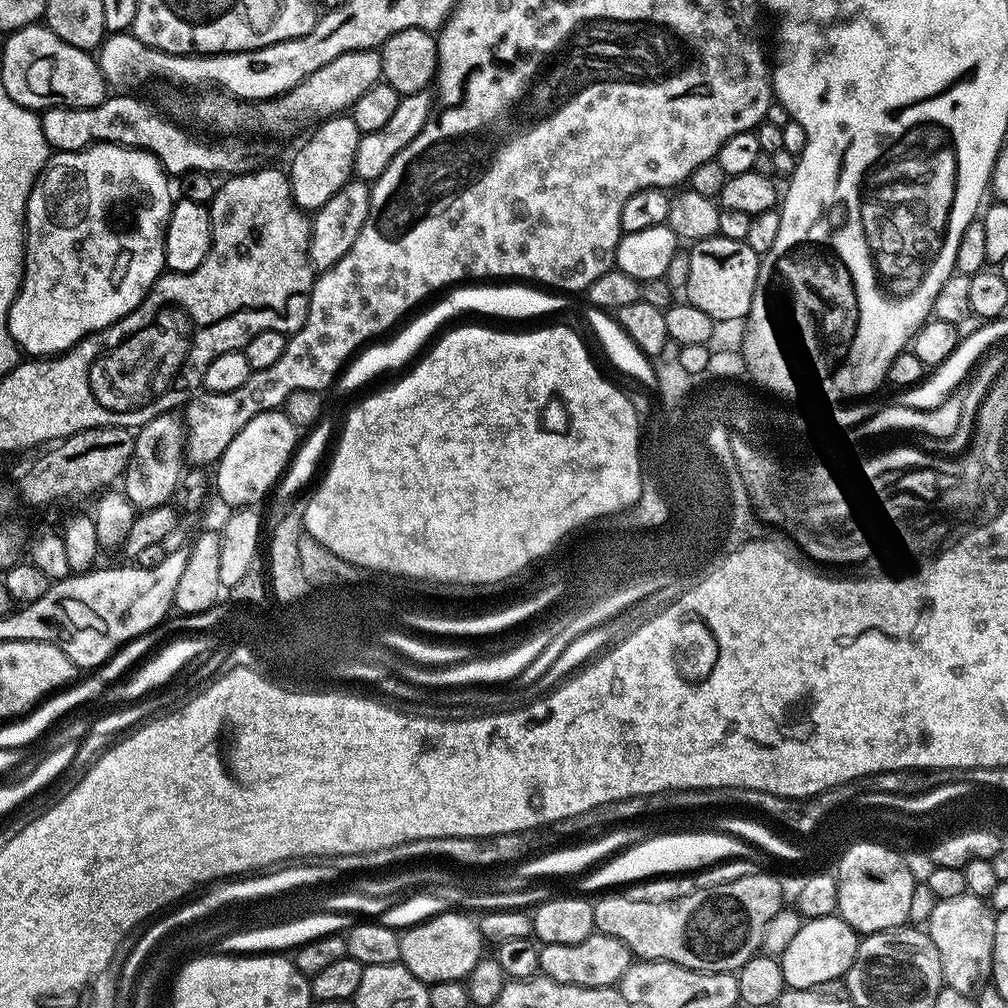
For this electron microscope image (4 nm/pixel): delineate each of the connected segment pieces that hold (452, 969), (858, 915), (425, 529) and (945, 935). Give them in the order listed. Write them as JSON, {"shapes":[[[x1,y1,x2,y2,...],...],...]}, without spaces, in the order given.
{"shapes":[[[445,910,440,915,400,932,399,963,404,964,406,970,423,984,463,981,485,955,486,941,480,935,479,923,463,914,468,915,460,910]],[[855,842,843,849,840,869,834,875,838,886,836,912,857,933,889,932,909,923,910,898,918,880,912,877,908,864,892,848,884,844]],[[564,323,555,324,553,328,536,328,533,332,499,332,480,324,456,328,446,333,436,345,432,344,403,373,405,376,397,384,366,397,356,412,349,414,348,429,341,434,340,441,335,441,332,476,317,486,316,500,308,504,303,531,346,563,370,572,384,572,390,576,394,572,407,571,416,576,437,576,444,580,468,580,471,584,481,584,484,580,508,575,532,556,540,555,572,525,634,500,637,494,635,428,640,416,631,398,596,369,584,345,585,337]],[[965,894,936,901,926,931,934,946,938,946,938,958,942,958,942,974,947,987,958,990,958,994,972,996,991,981,995,925,993,909,977,896]]]}

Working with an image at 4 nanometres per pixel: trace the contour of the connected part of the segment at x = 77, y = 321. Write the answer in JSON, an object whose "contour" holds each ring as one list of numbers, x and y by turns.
{"contour":[[91,144,89,148,84,148,80,152,56,152,55,155,49,159,48,167,40,173,40,177,36,180,36,184,32,187,32,193,28,199,28,210,26,213,26,239,24,242,24,279,20,282,20,293,14,298,14,302,8,311,8,332,12,336,12,341,16,343,17,348,21,353,27,354,32,358,47,358,50,356,58,356,61,352,67,352,69,348,73,348,79,340,89,336,92,332,100,332,104,328,109,328,114,322,118,322,126,314,130,314,137,306,144,301,144,295,152,289,152,283,162,275,165,271,166,265,164,262,164,232,168,229,168,216,172,213,172,206,174,203,174,188,170,185,170,177,164,171,164,167,158,162,158,158,154,158,154,154,143,152,140,148,124,148,121,144]]}

